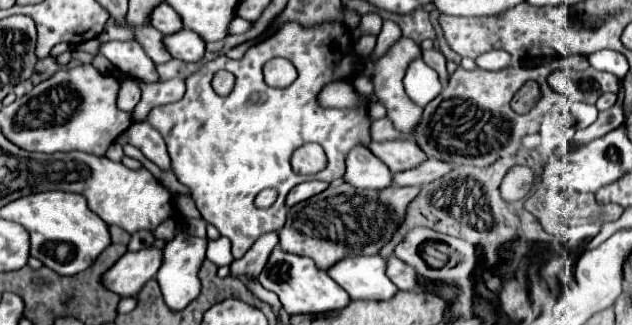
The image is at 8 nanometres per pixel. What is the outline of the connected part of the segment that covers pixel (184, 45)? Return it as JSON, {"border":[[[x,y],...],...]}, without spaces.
{"border":[[[182,29],[174,35],[164,37],[166,47],[170,49],[172,57],[188,61],[188,63],[196,63],[204,57],[206,53],[206,43],[202,41],[202,37],[198,37],[198,33],[190,31],[190,29]]]}

